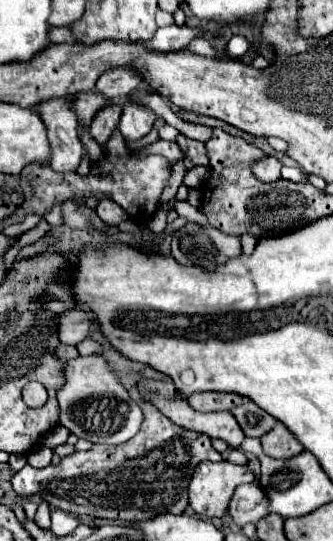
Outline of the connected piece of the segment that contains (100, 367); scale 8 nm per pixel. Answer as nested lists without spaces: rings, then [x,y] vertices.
[[[88,355],[68,361],[66,383],[58,391],[60,425],[80,439],[92,443],[118,445],[134,437],[144,421],[142,409],[132,401],[128,389],[120,383],[118,373],[102,355]]]

